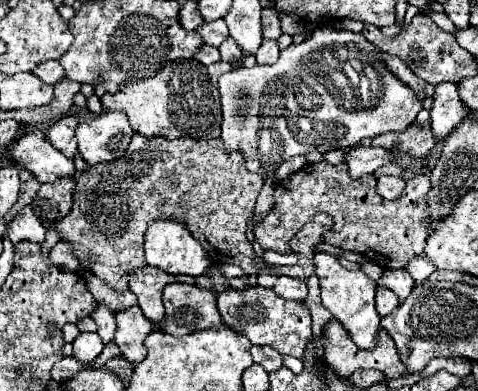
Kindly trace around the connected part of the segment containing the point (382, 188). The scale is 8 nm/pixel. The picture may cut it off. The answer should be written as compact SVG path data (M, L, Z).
M379 176L377 178L377 192L385 200L395 200L397 196L401 196L403 190L405 190L403 178L395 178L395 176Z

